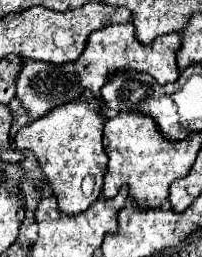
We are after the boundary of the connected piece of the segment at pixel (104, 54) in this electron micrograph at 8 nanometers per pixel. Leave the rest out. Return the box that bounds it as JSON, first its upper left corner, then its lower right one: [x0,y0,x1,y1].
[16,23,182,119]

